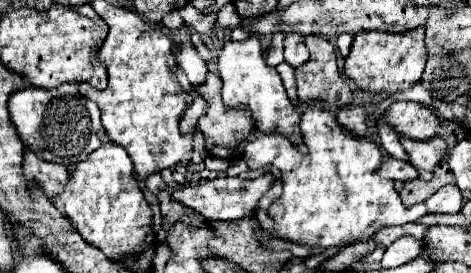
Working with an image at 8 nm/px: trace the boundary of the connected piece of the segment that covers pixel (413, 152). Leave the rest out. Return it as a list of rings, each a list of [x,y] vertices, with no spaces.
[[[440,136],[428,140],[428,142],[418,142],[418,140],[406,140],[400,138],[402,146],[406,148],[410,162],[420,168],[420,170],[428,170],[434,172],[434,168],[446,158],[448,154],[448,142]]]

